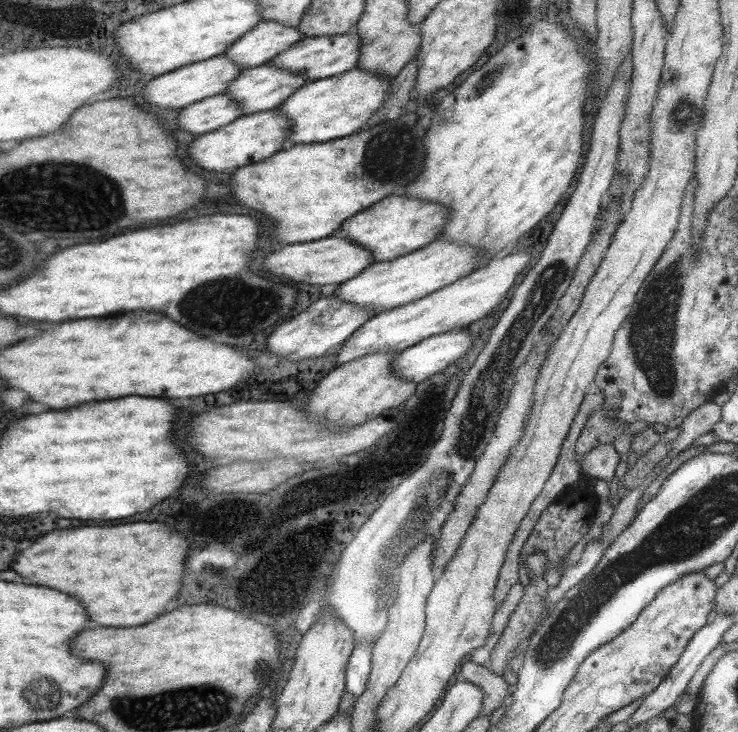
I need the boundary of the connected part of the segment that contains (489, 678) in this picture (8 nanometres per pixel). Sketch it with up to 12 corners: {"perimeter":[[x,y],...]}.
{"perimeter":[[465,662],[456,682],[471,683],[482,693],[477,716],[492,713],[507,698],[502,676],[483,665]]}

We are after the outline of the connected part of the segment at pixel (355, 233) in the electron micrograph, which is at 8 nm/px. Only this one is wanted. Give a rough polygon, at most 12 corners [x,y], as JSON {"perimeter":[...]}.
{"perimeter":[[403,195],[345,220],[337,235],[385,262],[425,247],[448,209]]}

